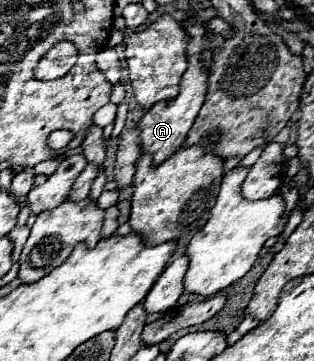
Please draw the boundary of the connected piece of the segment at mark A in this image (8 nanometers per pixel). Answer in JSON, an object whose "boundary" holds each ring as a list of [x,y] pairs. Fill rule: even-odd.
{"boundary":[[[192,24],[192,26],[184,26],[186,32],[192,36],[192,42],[188,46],[188,70],[182,74],[182,82],[180,82],[180,92],[174,100],[170,102],[162,102],[162,104],[154,104],[136,124],[138,128],[138,142],[140,142],[140,150],[142,154],[154,154],[154,166],[160,166],[166,158],[172,156],[172,152],[178,152],[186,140],[188,130],[192,128],[202,104],[204,104],[204,96],[206,96],[206,80],[208,80],[208,68],[204,68],[204,64],[200,62],[200,52],[202,52],[202,36],[204,36],[204,26],[202,24]]]}

